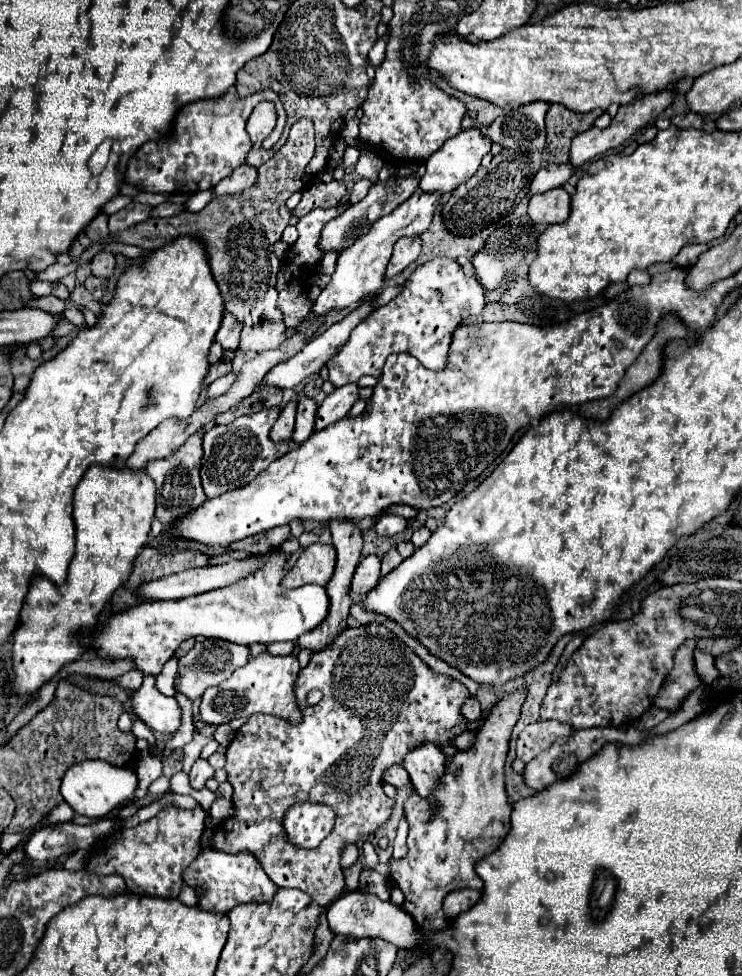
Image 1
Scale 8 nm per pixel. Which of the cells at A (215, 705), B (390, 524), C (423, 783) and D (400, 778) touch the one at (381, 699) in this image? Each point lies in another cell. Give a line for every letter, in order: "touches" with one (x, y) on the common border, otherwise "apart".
A: touches (271, 715)
B: apart
C: touches (416, 747)
D: touches (386, 770)

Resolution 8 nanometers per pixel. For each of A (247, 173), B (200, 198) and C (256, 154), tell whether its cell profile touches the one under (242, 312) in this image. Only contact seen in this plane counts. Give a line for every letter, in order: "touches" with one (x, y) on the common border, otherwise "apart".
A: touches (240, 191)
B: touches (202, 209)
C: touches (265, 161)

